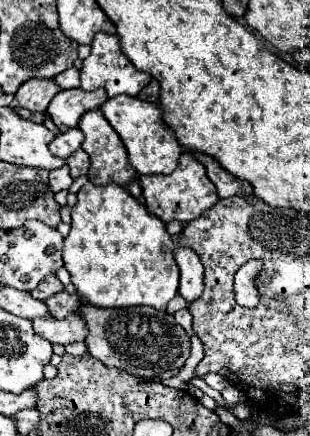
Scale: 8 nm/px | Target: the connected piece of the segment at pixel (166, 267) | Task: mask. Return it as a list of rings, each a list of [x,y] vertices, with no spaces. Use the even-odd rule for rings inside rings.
[[[86,182],[80,188],[78,202],[72,208],[72,228],[64,238],[62,260],[82,300],[100,308],[152,306],[156,310],[166,310],[168,300],[178,294],[178,264],[174,262],[174,250],[176,246],[166,232],[164,222],[138,204],[124,186],[94,186],[92,182]]]

